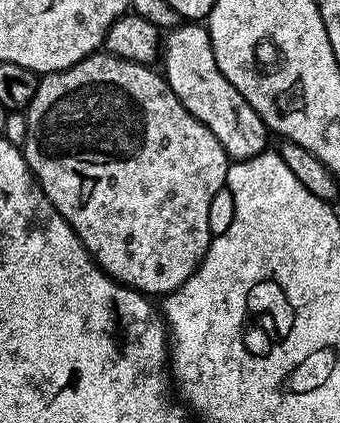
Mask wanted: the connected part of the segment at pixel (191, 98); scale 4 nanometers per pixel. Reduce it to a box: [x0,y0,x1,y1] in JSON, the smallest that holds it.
[160,24,267,162]

